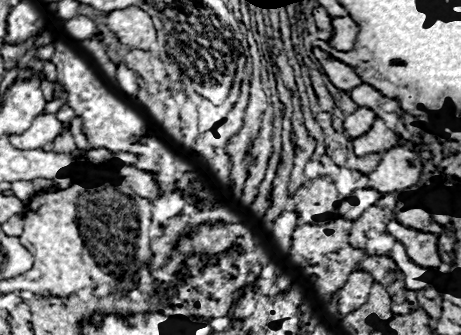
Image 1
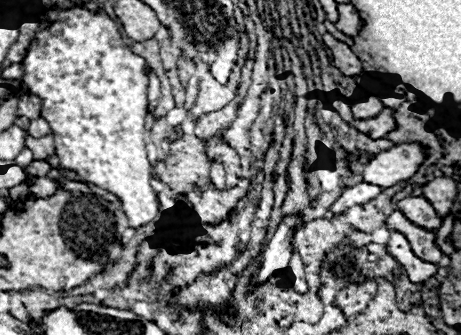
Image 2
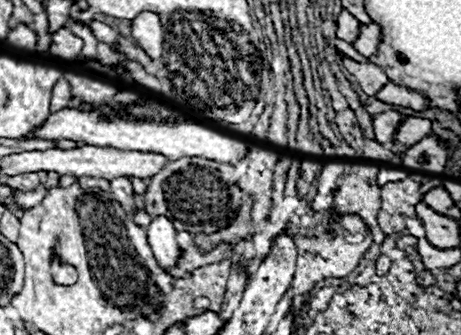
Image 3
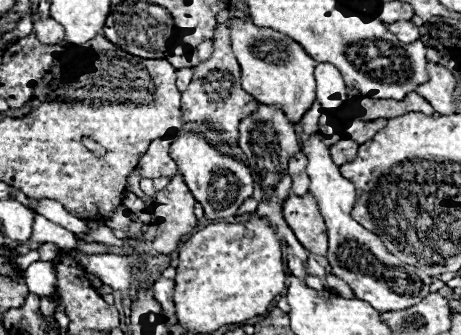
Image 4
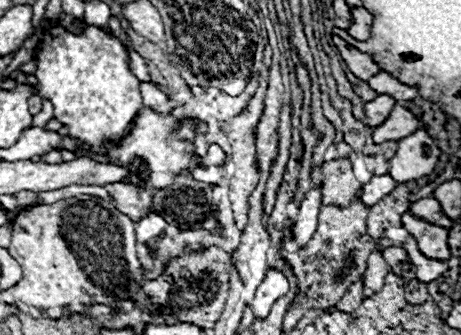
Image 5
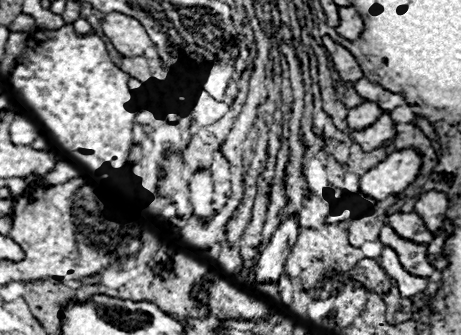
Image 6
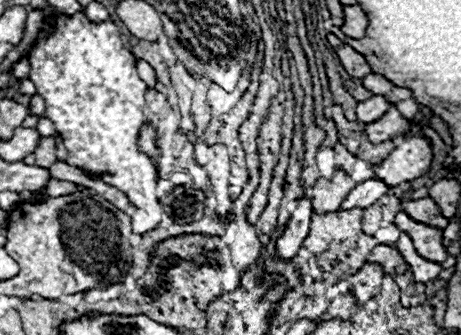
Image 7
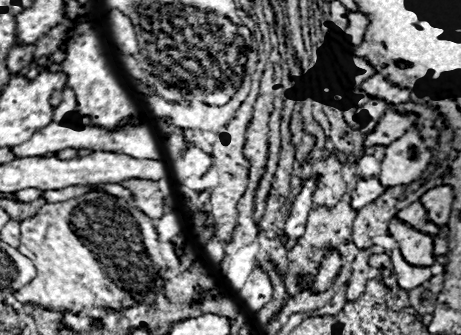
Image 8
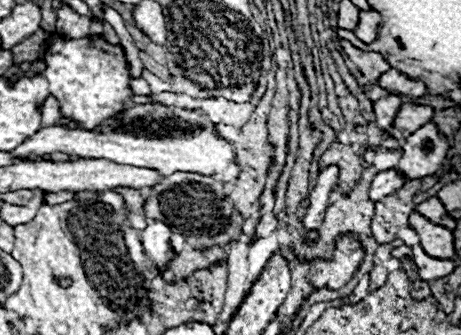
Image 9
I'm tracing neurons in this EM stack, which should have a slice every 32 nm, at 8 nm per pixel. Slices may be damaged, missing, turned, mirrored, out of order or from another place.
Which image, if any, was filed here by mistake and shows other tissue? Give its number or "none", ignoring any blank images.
4

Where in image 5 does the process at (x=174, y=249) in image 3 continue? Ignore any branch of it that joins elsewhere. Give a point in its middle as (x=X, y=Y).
(x=152, y=225)

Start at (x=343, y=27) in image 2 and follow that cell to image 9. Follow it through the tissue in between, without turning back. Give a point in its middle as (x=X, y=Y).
(x=369, y=21)

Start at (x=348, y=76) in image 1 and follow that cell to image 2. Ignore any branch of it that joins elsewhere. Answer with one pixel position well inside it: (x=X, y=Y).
(x=347, y=62)

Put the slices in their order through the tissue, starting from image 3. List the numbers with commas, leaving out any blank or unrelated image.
3, 9, 8, 5, 1, 7, 6, 2

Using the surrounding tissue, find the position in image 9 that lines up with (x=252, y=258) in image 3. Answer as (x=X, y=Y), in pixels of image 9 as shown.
(x=248, y=271)

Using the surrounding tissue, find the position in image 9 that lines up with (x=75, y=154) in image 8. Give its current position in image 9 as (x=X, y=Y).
(x=64, y=158)

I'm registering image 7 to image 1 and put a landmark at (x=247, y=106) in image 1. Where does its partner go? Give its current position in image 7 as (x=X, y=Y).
(x=262, y=94)

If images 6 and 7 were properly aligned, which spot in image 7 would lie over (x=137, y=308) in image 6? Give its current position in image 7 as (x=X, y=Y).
(x=128, y=319)

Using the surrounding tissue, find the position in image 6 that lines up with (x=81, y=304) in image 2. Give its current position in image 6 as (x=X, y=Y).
(x=91, y=291)

